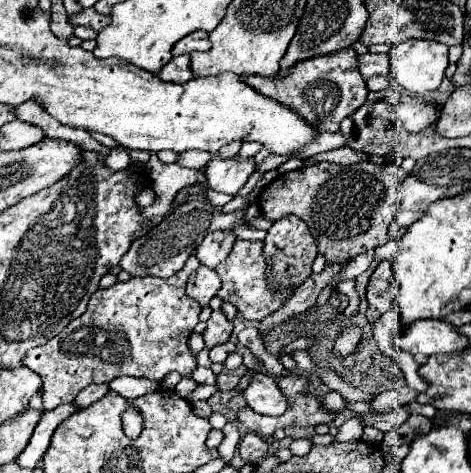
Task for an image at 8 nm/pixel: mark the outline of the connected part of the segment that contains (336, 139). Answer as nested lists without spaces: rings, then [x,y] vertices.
[[[318,133],[318,137],[308,143],[302,153],[300,153],[300,159],[306,159],[306,157],[312,157],[312,155],[318,155],[322,151],[330,151],[330,149],[340,149],[340,147],[346,147],[346,141],[342,137],[342,133]]]

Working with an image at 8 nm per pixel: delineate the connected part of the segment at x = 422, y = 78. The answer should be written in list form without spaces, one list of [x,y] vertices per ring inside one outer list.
[[[404,41],[390,49],[390,75],[398,81],[398,85],[414,95],[426,95],[440,87],[444,79],[444,71],[448,67],[448,45],[440,45],[438,41]]]

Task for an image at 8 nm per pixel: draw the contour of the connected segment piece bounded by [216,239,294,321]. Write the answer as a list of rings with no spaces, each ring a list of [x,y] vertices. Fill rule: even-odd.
[[[238,239],[232,249],[232,255],[216,267],[216,273],[222,279],[222,289],[218,291],[218,297],[222,301],[232,303],[238,309],[238,313],[248,321],[262,321],[264,317],[272,315],[294,293],[294,289],[288,289],[288,293],[278,293],[280,289],[272,289],[268,281],[268,261],[263,256],[262,241],[250,243]]]

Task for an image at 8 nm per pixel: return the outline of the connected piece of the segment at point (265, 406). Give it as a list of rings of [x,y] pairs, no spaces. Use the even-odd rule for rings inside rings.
[[[256,373],[250,381],[250,385],[242,391],[248,405],[260,413],[260,415],[280,415],[288,409],[286,397],[280,393],[280,387],[276,385],[274,377]]]

